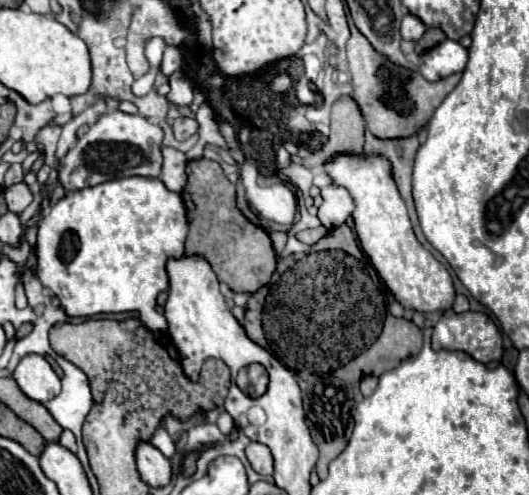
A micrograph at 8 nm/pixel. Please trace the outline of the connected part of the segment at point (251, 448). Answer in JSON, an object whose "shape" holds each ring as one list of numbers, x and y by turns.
{"shape":[[249,442,249,446,245,448,245,454,247,454,247,460,251,462,255,472,273,474,273,458,271,458,271,452,265,444]]}

